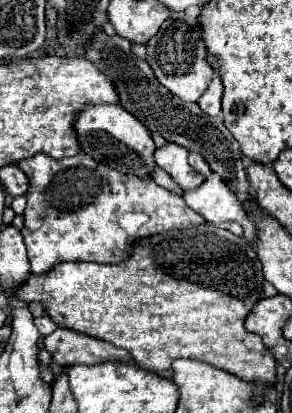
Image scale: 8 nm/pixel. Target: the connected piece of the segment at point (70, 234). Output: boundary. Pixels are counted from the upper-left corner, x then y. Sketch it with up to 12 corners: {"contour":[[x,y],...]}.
{"contour":[[88,154],[20,160],[34,274],[204,224]]}

